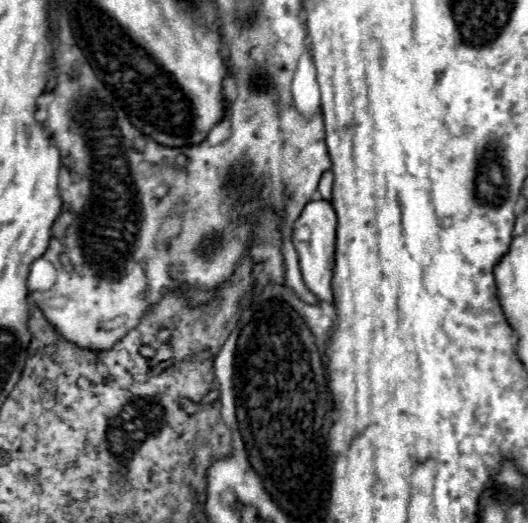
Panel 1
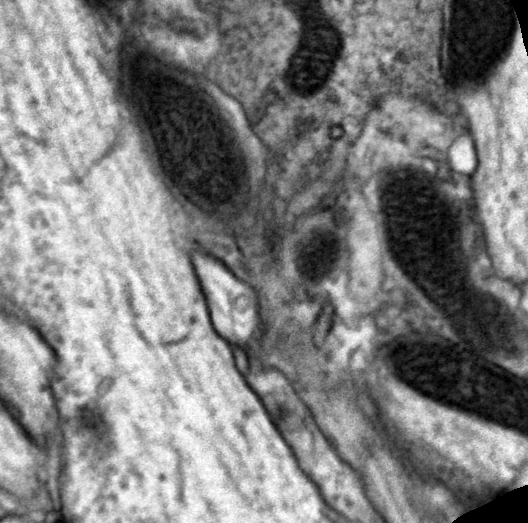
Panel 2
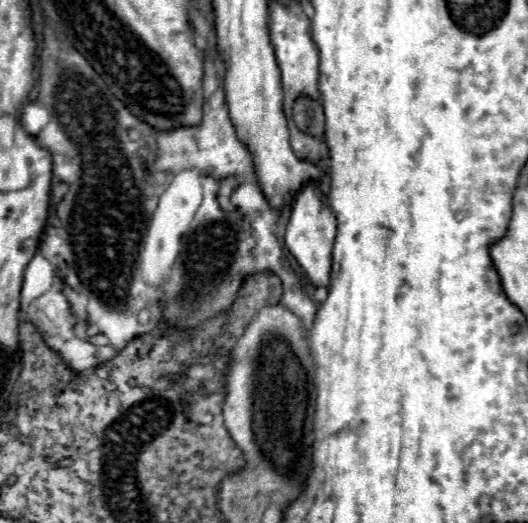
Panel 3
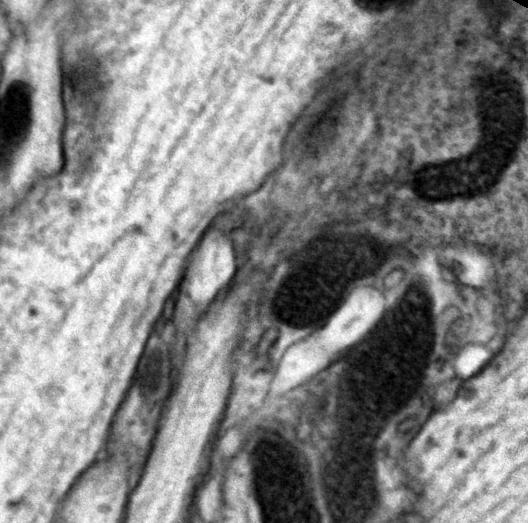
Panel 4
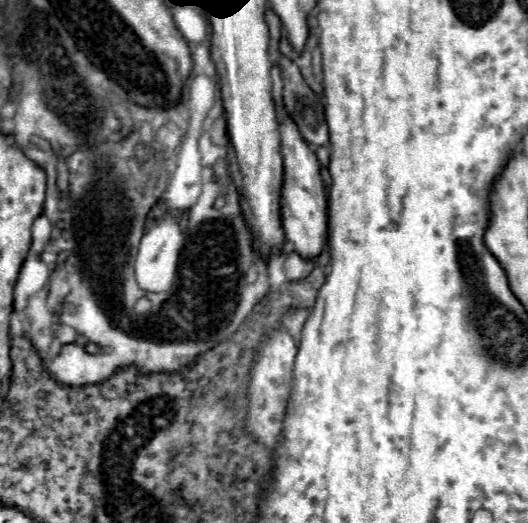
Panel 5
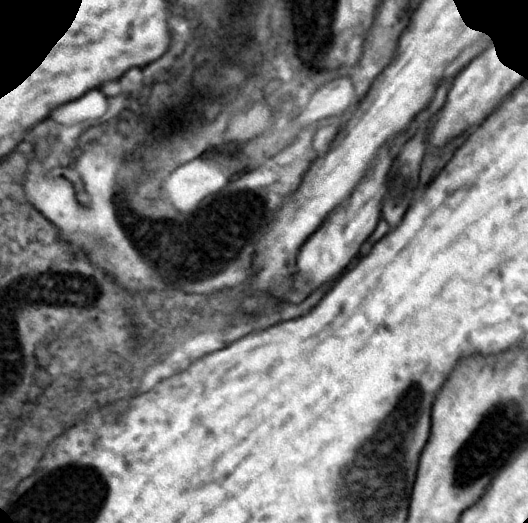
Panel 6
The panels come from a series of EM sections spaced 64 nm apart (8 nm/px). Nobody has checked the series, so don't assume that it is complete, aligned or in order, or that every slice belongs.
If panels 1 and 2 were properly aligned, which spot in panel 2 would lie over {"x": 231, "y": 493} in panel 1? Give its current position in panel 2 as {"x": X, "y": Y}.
{"x": 199, "y": 37}

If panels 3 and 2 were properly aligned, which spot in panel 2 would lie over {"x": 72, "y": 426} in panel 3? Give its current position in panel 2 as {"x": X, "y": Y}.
{"x": 371, "y": 33}

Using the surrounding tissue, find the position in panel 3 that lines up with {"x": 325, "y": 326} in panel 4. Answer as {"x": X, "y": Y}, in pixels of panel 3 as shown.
{"x": 179, "y": 235}

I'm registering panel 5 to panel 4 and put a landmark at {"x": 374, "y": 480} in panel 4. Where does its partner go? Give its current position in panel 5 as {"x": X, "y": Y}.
{"x": 61, "y": 125}

